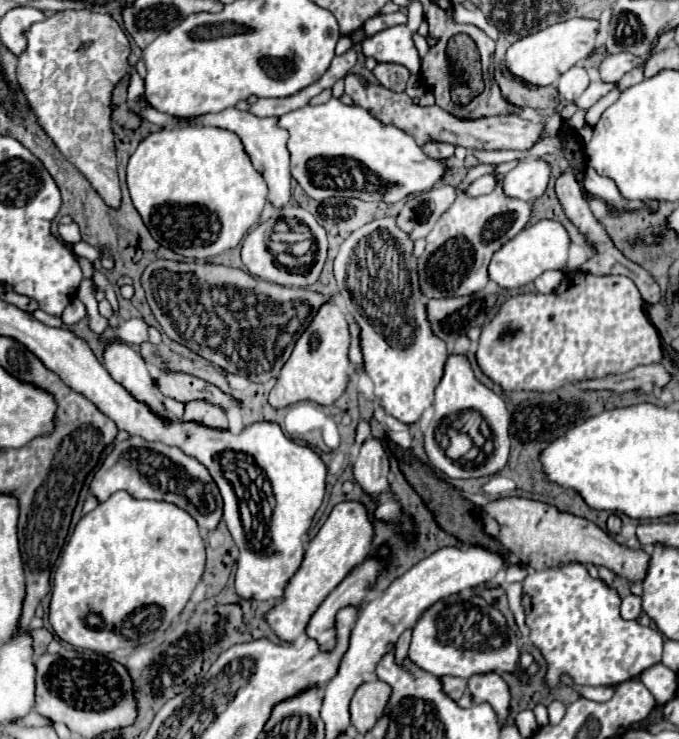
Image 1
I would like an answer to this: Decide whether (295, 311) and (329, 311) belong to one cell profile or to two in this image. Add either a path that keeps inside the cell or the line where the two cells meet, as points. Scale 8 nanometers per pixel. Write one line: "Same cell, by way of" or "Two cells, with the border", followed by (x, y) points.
Two cells, with the border (277, 378), (283, 365), (289, 360), (297, 339), (307, 329), (309, 319), (315, 316), (316, 310), (319, 310), (319, 307), (328, 300), (329, 296)

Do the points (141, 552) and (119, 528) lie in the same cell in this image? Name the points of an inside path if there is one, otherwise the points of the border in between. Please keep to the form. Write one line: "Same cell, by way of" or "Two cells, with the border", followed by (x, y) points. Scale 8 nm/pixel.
Same cell, by way of (135, 536)

